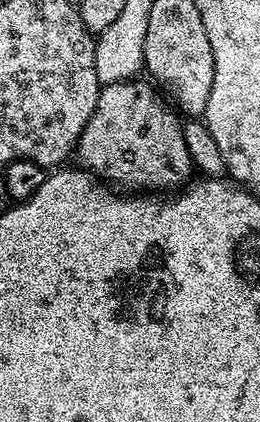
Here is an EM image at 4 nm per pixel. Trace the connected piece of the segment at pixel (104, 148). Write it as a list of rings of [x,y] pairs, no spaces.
[[[140,81],[115,82],[101,89],[94,116],[90,116],[86,128],[82,128],[80,139],[76,142],[74,158],[99,181],[105,184],[121,182],[125,186],[123,189],[128,192],[164,192],[169,188],[183,187],[194,174],[190,151],[186,148],[184,122],[181,115],[166,101],[165,95],[151,81]]]

